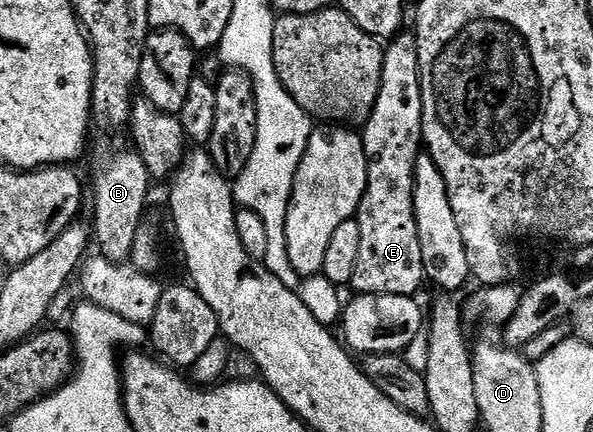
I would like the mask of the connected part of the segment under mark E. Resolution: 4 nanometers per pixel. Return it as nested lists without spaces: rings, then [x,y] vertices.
[[[402,32],[392,39],[384,47],[385,55],[383,56],[383,80],[379,84],[379,96],[375,100],[375,108],[371,112],[371,116],[365,121],[363,127],[363,137],[366,154],[367,180],[366,190],[363,192],[361,203],[356,212],[356,220],[359,224],[359,260],[355,264],[355,276],[353,277],[351,286],[357,294],[390,294],[391,296],[413,296],[418,292],[421,282],[426,281],[425,269],[423,268],[423,248],[419,248],[419,228],[415,220],[415,196],[413,189],[415,188],[415,164],[417,163],[417,155],[422,153],[423,139],[421,136],[421,125],[423,124],[423,96],[421,95],[421,77],[419,76],[419,54],[417,52],[417,39],[412,33]]]

